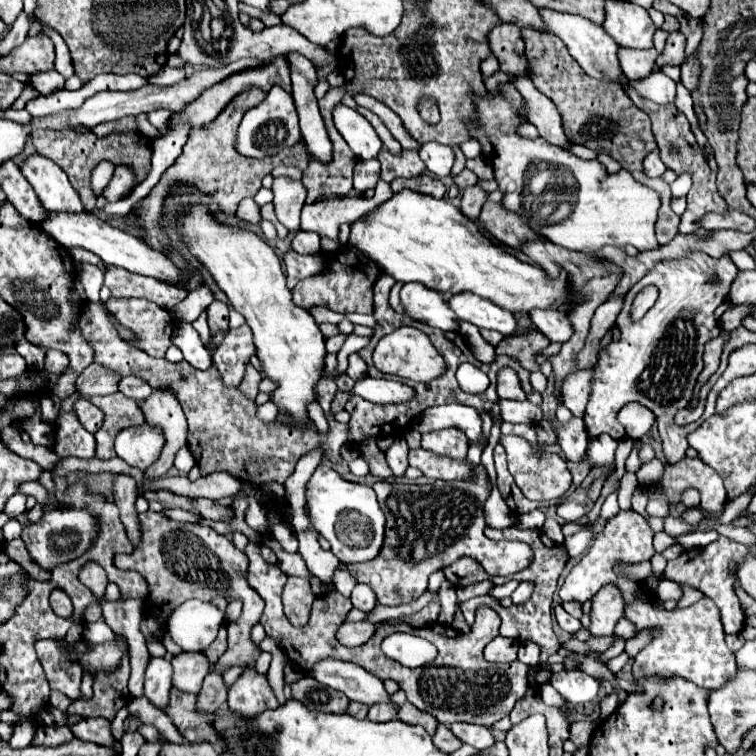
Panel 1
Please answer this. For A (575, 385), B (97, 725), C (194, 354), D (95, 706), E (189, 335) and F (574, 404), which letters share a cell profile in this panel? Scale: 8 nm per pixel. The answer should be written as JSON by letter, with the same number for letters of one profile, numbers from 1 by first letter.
{"A":1,"B":2,"C":3,"D":4,"E":3,"F":1}

